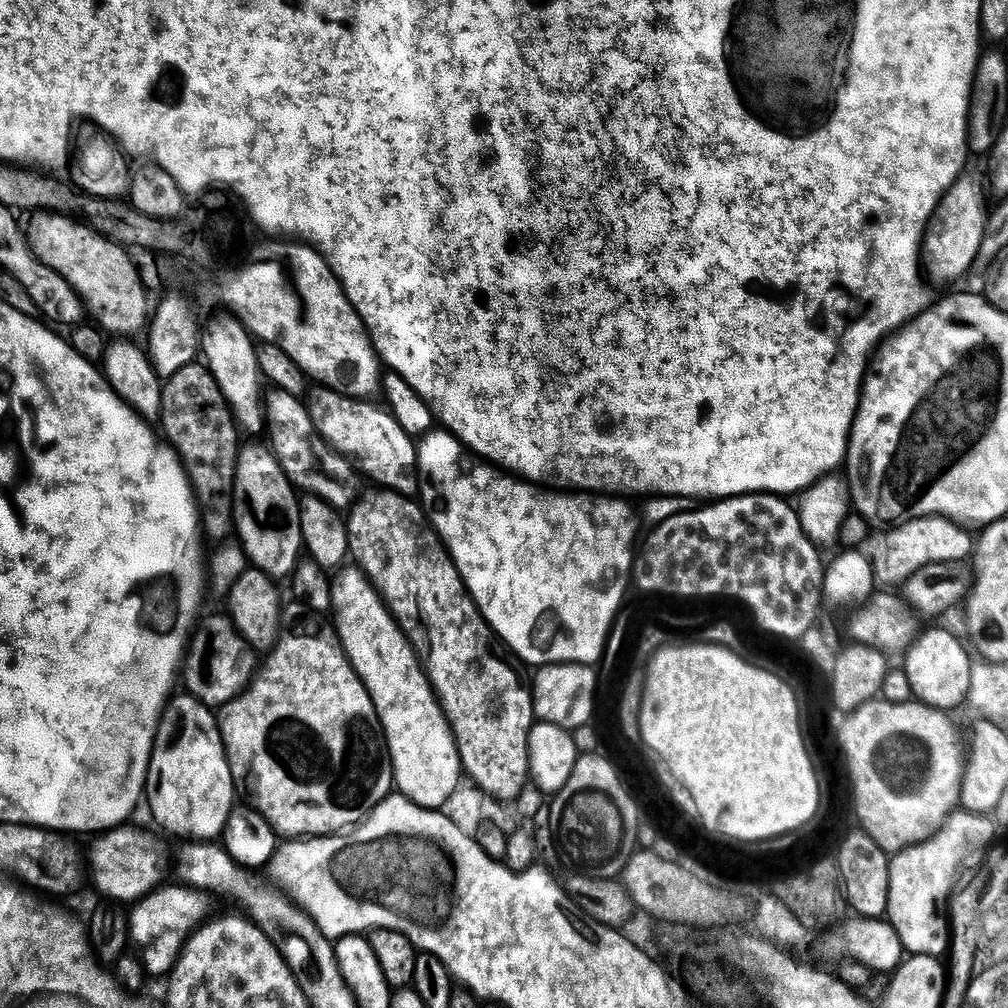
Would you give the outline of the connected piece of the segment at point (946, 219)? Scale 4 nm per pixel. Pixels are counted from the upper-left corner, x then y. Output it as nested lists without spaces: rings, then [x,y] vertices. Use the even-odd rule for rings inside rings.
[[[961,178],[940,199],[936,213],[924,231],[922,268],[933,285],[952,284],[971,273],[985,236],[988,210],[984,208],[984,194],[974,180]]]

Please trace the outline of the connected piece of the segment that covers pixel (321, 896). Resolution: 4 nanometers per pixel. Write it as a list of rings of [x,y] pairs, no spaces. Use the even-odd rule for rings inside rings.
[[[311,837],[311,838],[300,838],[297,840],[286,840],[283,841],[276,849],[273,854],[271,860],[269,861],[266,867],[266,873],[268,873],[269,880],[276,886],[274,887],[277,891],[280,891],[284,896],[288,897],[296,906],[298,906],[301,910],[308,913],[308,916],[315,922],[316,927],[323,934],[324,937],[328,938],[333,942],[337,942],[339,939],[344,938],[346,936],[353,936],[357,934],[364,934],[364,922],[362,922],[362,916],[346,916],[346,902],[342,902],[340,898],[344,898],[342,894],[338,896],[338,882],[341,880],[340,872],[338,872],[339,868],[342,867],[339,860],[336,859],[336,850],[342,846],[342,842],[329,842],[326,837]]]

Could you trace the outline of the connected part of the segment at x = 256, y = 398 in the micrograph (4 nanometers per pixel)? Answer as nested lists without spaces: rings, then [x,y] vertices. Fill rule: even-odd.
[[[224,313],[220,317],[214,317],[208,324],[205,323],[201,335],[201,351],[211,373],[214,374],[215,380],[219,384],[219,388],[223,390],[223,394],[227,402],[233,408],[233,415],[237,419],[237,423],[243,429],[256,430],[260,426],[263,427],[264,418],[262,415],[262,389],[260,390],[260,382],[262,383],[262,375],[258,365],[258,353],[256,344],[253,344],[253,337],[248,329],[243,325],[241,319],[231,313]]]

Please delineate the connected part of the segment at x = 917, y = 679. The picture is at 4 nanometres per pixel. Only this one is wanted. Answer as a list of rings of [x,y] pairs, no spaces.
[[[928,632],[907,653],[906,671],[915,699],[932,708],[951,710],[967,701],[971,688],[972,657],[964,644],[952,632]]]

